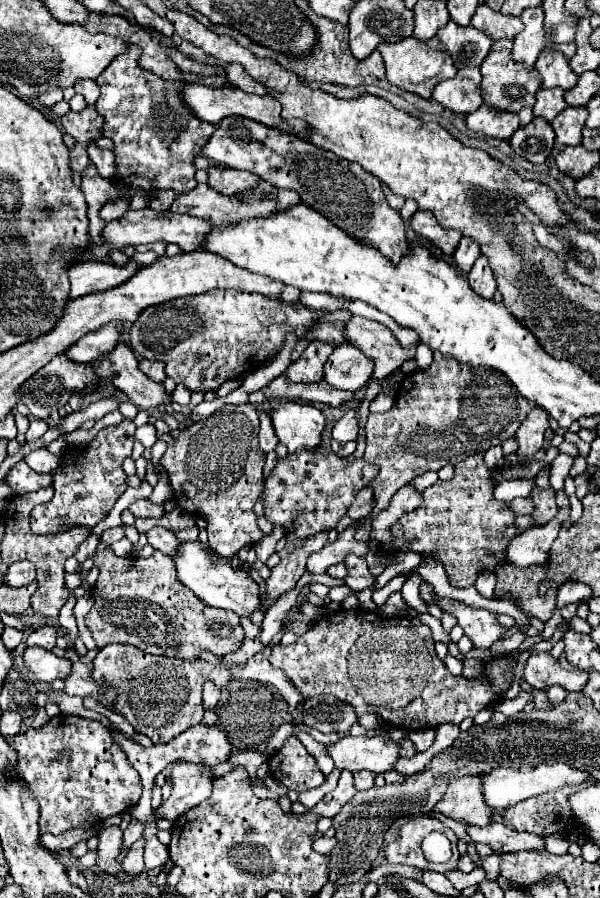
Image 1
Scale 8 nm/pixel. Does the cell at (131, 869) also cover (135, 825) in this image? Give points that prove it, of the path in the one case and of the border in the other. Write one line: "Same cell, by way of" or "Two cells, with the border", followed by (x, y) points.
Two cells, with the border (126, 851), (129, 850), (129, 848), (138, 839), (140, 839), (140, 837), (143, 836)

